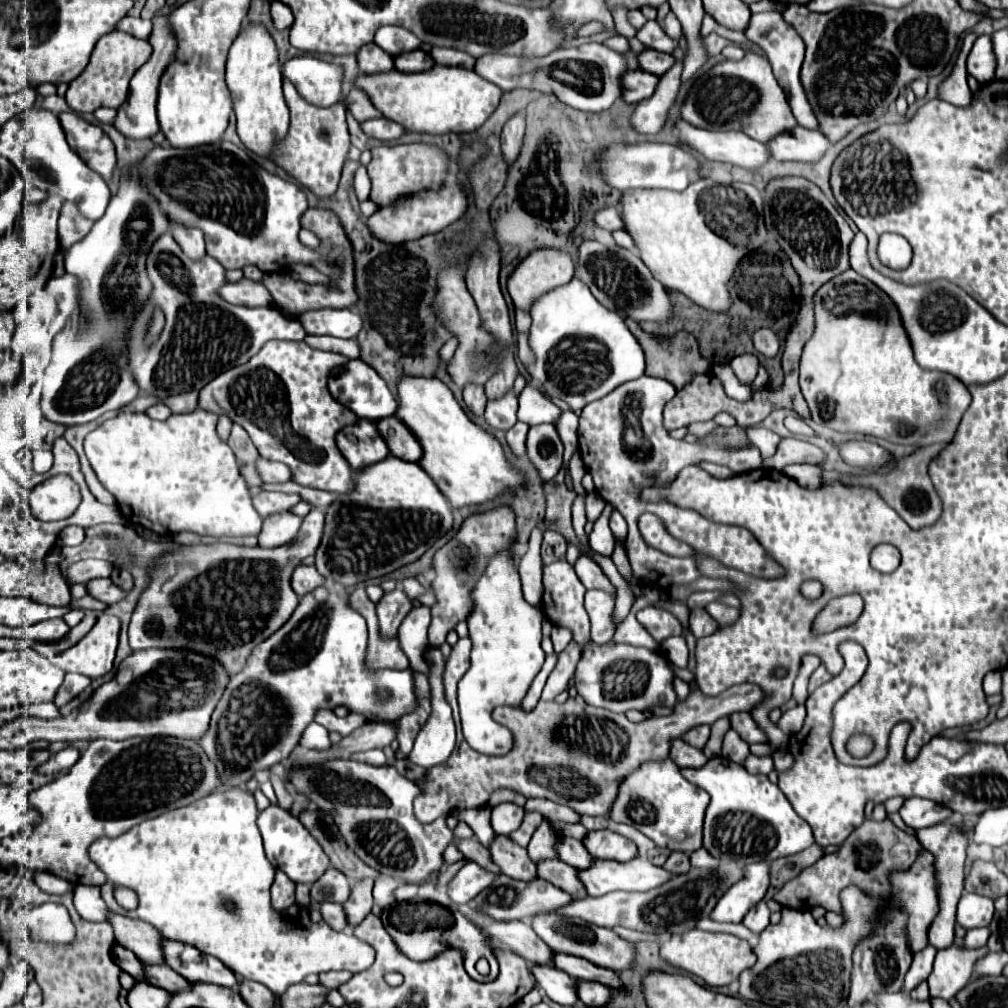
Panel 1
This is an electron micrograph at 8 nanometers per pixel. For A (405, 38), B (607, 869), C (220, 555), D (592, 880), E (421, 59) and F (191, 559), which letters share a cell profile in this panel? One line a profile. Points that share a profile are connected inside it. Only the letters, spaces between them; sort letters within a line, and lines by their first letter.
A
B D
C F
E

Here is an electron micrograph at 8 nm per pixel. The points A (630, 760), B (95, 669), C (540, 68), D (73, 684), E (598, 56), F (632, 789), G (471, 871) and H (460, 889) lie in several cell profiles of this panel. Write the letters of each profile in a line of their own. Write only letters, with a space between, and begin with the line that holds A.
A
B
C E
D
F
G H

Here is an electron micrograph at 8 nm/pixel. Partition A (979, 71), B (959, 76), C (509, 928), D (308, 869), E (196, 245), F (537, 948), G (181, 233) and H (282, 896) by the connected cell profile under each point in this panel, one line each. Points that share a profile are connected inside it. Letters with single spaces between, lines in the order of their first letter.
A
B
C F
D
E G
H

